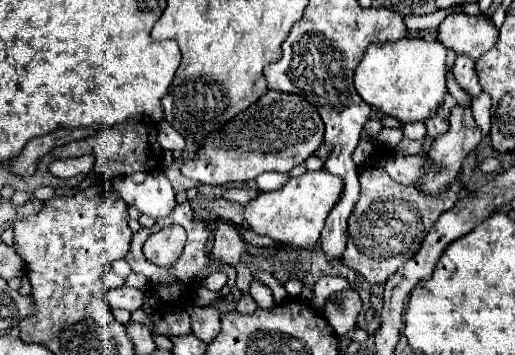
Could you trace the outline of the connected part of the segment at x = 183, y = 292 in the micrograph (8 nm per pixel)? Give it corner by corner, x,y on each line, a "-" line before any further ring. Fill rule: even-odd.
189,202
177,204
175,210
173,210
173,214
169,214
169,216
163,218
163,220
159,220
159,224
181,224
181,226
185,228
185,232
187,232
187,244
185,244
185,250
183,250
181,258
179,258
171,268
159,268
159,266
147,262
145,256
143,256
143,252
141,252
141,248
143,248
143,242
149,238
151,230
149,230
149,228
141,228
137,234
133,234
131,248
129,248
127,256
125,256
125,260
127,260
127,264
133,268
133,272
145,274
145,276
149,278
149,282
153,284
153,288
157,290
157,294
159,294
163,300
171,300
171,302
175,302
175,300
187,300
187,298
191,298
191,292
193,292
191,288
195,286
195,276
197,276
205,266
219,266
219,268
227,268
227,266
207,258
207,254
205,254
207,242
205,242
205,240
209,240
211,232
209,232
209,228
207,228
207,224
193,220
193,212
191,212

